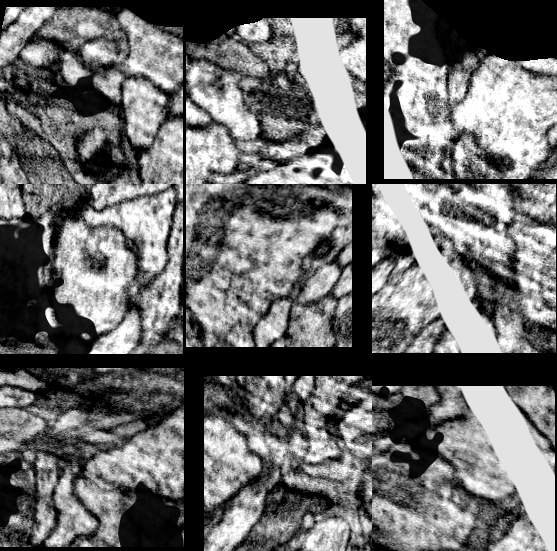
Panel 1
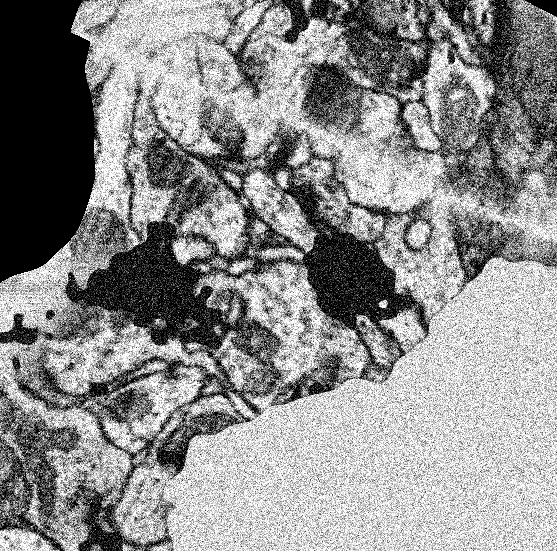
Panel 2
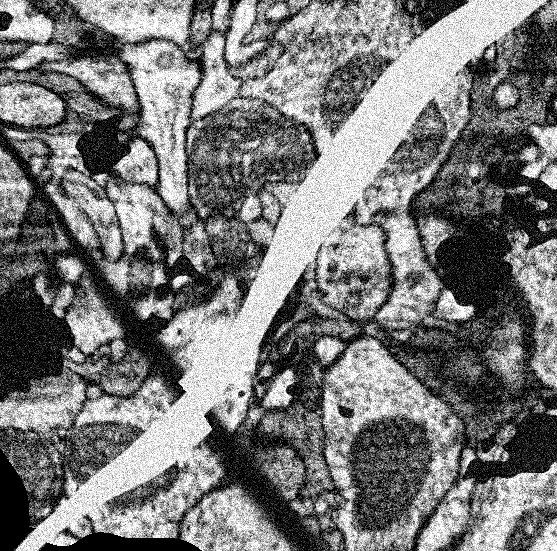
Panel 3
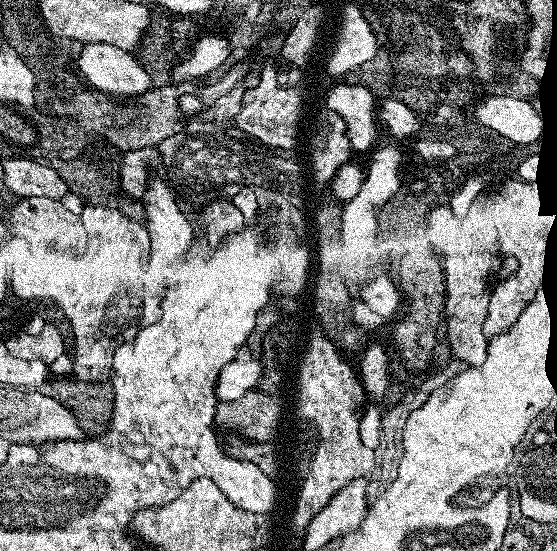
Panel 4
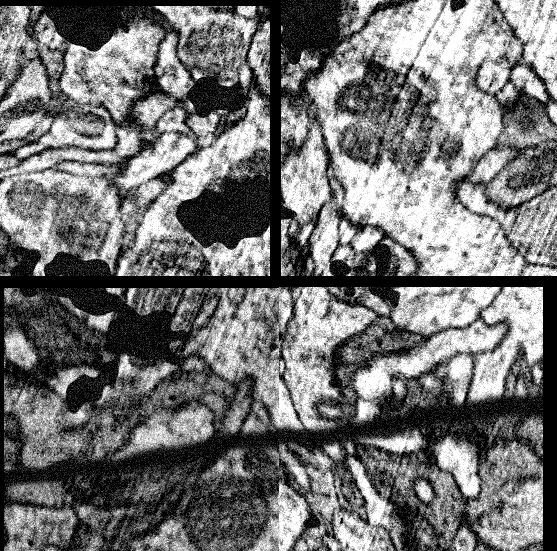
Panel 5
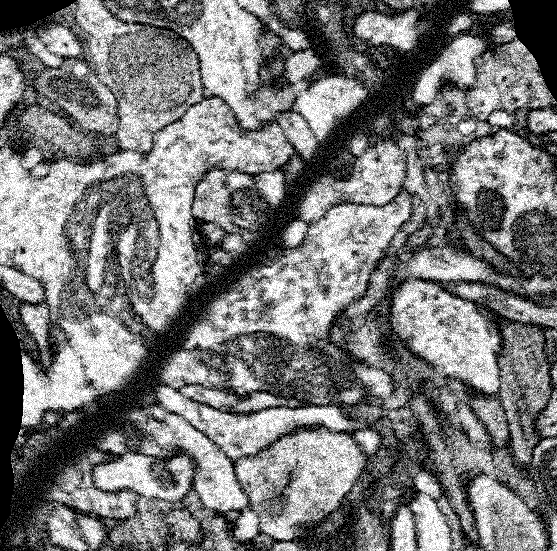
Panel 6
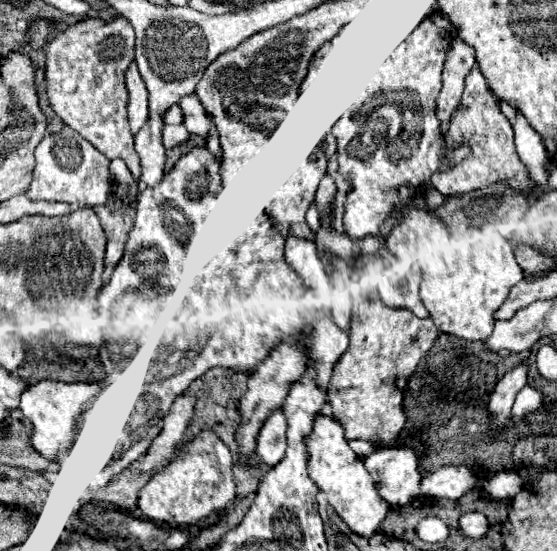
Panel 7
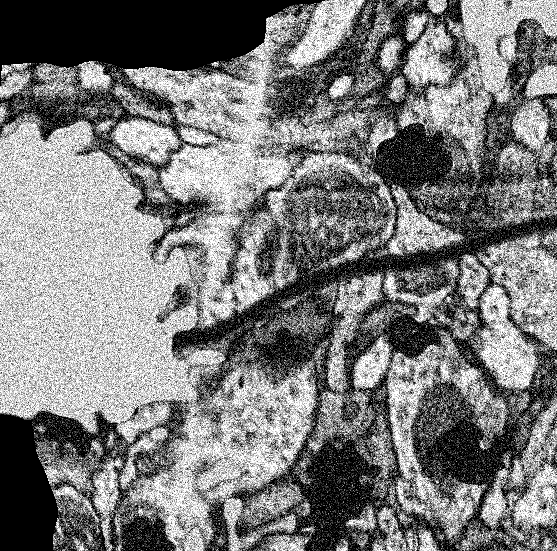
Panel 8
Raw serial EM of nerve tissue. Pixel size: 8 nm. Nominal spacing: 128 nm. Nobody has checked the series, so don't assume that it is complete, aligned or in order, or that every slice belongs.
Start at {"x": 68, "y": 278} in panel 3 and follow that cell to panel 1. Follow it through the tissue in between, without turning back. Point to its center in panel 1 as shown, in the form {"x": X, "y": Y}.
{"x": 92, "y": 273}

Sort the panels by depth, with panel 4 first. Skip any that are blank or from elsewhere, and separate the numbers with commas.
4, 3, 8, 1, 6, 5, 7, 2

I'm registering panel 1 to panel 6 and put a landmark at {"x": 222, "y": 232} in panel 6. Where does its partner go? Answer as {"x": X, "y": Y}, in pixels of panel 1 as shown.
{"x": 386, "y": 287}

